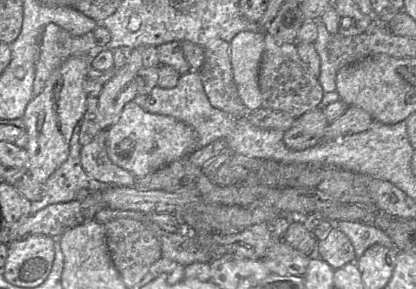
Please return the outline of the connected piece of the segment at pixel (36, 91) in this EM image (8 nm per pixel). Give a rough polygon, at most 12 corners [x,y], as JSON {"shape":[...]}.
{"shape":[[45,26],[33,81],[39,95],[53,71],[73,56],[93,56],[91,34]]}

